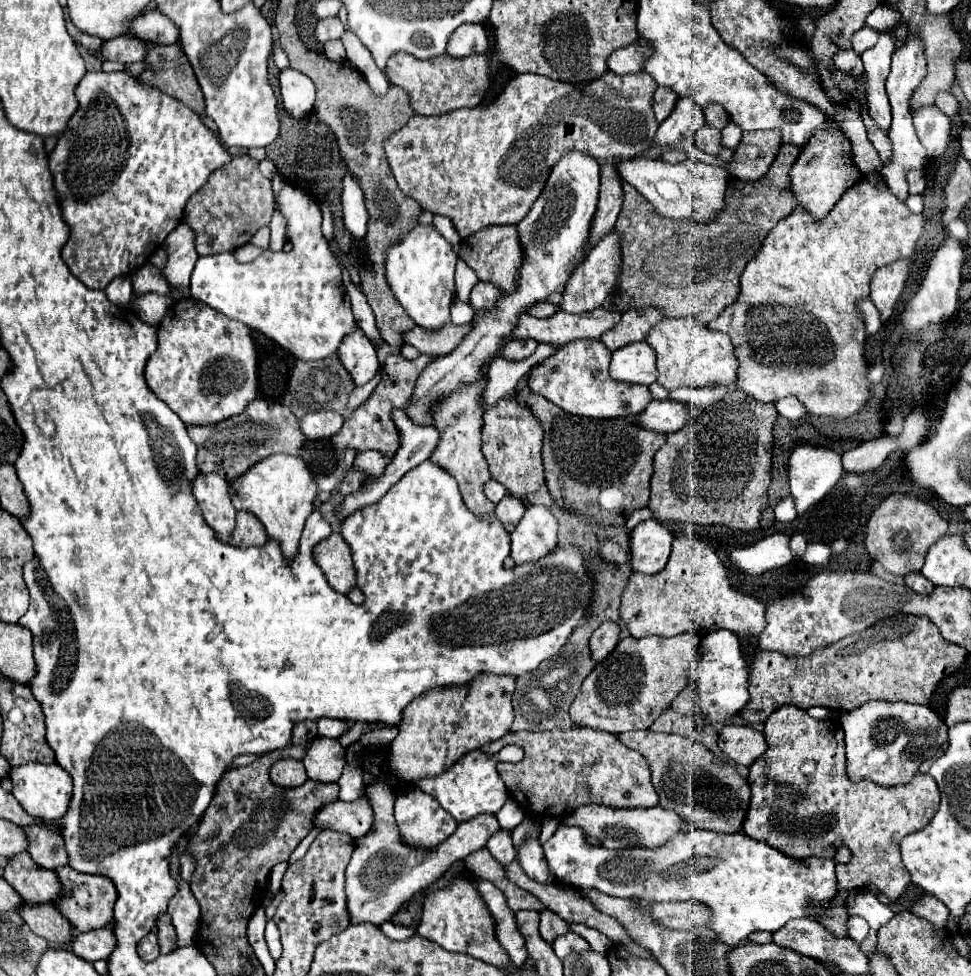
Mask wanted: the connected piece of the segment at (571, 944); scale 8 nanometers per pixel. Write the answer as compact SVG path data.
M566 932L566 934L558 936L558 938L552 942L552 948L554 948L554 952L556 952L560 958L566 958L566 956L572 954L572 952L586 952L590 946L588 946L588 942L586 942L582 936L578 936L578 934L574 934L574 932Z

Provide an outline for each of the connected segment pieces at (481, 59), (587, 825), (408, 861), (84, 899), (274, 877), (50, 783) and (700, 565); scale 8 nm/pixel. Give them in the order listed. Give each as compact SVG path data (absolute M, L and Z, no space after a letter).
M490 52L466 58L452 58L448 54L442 54L430 60L418 60L410 54L398 54L388 60L388 70L390 82L408 92L410 104L420 116L440 116L458 108L474 108L482 102L492 82Z
M584 804L584 806L576 808L576 812L570 814L564 822L582 828L586 836L598 838L606 848L630 848L630 846L656 848L656 846L662 846L668 838L672 838L676 832L680 832L688 826L680 816L674 816L674 812L664 810L660 806L610 808L610 806L602 806L602 804Z
M370 784L366 786L366 796L374 810L374 826L372 830L358 838L354 844L352 860L346 868L346 908L348 908L348 920L350 924L374 924L380 926L382 922L390 920L400 906L410 900L420 890L426 890L430 884L434 884L454 862L464 860L470 852L476 852L478 848L486 846L486 840L500 828L496 816L482 814L474 816L466 822L460 822L456 832L438 848L426 852L418 848L410 848L402 844L402 838L398 834L398 826L394 820L394 790L386 784Z
M62 866L54 870L58 874L58 880L62 880L62 894L54 902L54 906L60 910L60 914L72 924L76 932L90 932L96 928L106 928L112 922L112 910L116 902L116 888L106 880L104 876L92 876L76 872L70 866Z
M280 862L280 864L276 864L276 866L272 868L272 874L270 874L270 886L268 886L270 892L278 892L278 890L280 890L280 882L282 882L282 876L284 876L286 868L288 868L288 862Z
M30 762L22 766L14 766L10 770L10 780L12 780L12 796L22 804L28 816L38 818L42 822L54 822L66 814L66 808L70 806L72 780L70 774L62 770L58 764Z
M675 536L672 543L672 556L666 564L666 568L654 576L632 572L628 586L622 594L622 606L620 606L620 618L626 622L630 634L634 638L642 636L674 636L682 632L690 632L696 636L704 636L712 630L730 630L740 638L758 638L766 626L764 618L764 604L760 604L754 598L748 598L734 590L730 586L726 568L722 560L718 558L716 550L710 548L705 541L692 536Z

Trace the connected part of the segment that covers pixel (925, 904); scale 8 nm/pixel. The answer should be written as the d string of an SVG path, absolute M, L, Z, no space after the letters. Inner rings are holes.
M922 896L914 906L912 906L912 914L916 914L918 918L928 920L932 926L940 926L944 928L948 924L948 908L940 902L934 900L934 896Z

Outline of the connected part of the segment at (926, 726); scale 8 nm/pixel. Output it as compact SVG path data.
M866 702L854 712L842 712L840 724L846 732L846 758L850 780L876 780L882 786L908 782L920 764L942 748L948 740L946 722L930 708L910 702Z

